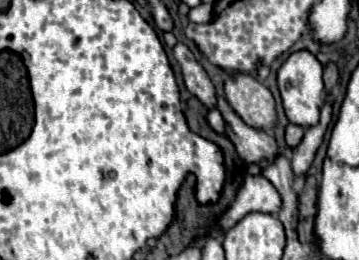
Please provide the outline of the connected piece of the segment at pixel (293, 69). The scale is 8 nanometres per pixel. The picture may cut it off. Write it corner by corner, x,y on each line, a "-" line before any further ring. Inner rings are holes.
306,49
294,51
288,55
288,59
278,69
278,89
282,97
282,107
286,111
286,117
290,123
300,127
312,127
318,123
320,109
324,105
324,81
322,81
322,65
320,61

